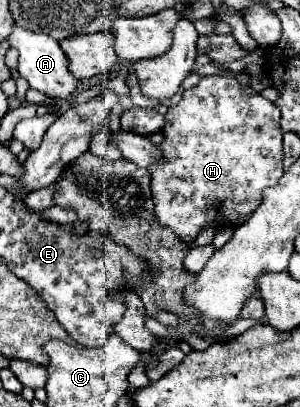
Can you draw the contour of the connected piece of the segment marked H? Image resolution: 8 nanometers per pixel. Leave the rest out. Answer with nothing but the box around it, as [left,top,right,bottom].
[148,75,282,243]

